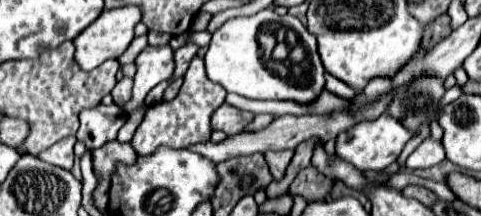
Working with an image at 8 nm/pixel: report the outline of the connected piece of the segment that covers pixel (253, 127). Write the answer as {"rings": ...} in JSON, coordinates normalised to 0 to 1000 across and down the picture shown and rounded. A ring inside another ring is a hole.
{"rings":[[[534,528],[530,546],[526,546],[526,565],[522,574],[514,574],[509,583],[509,611],[534,611],[534,602],[547,602],[555,574],[563,574],[568,565],[568,546],[559,537],[559,528]]]}

